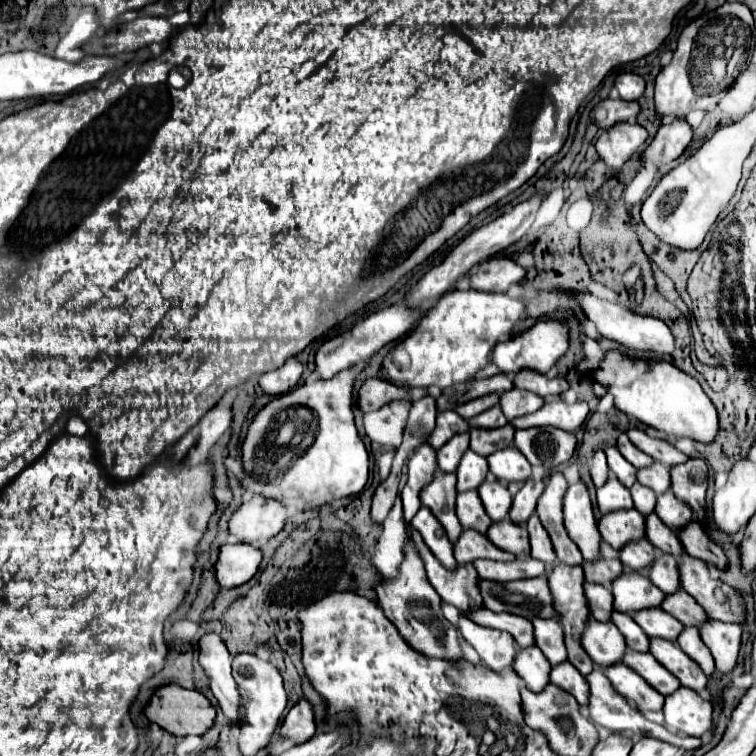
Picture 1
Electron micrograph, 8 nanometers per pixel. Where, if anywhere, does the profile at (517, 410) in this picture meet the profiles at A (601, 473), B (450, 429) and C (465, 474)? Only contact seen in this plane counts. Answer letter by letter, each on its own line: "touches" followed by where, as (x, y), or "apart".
A: apart
B: apart
C: apart

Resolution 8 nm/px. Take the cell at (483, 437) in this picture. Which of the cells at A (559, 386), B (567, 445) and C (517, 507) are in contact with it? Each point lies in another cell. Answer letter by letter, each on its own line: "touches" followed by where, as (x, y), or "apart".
A: apart
B: touches (513, 436)
C: apart

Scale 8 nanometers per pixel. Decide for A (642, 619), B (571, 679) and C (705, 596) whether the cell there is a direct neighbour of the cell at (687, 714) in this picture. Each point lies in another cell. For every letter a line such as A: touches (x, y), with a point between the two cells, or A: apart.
A: apart
B: apart
C: apart

